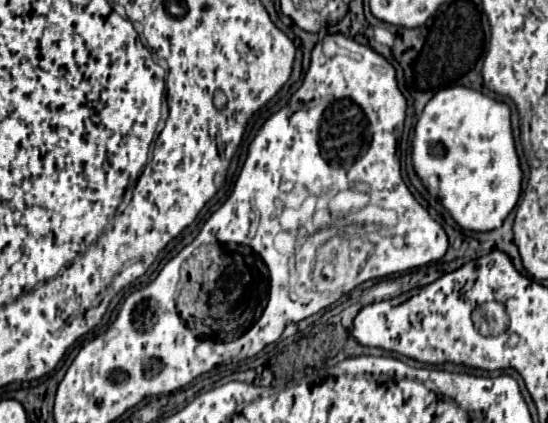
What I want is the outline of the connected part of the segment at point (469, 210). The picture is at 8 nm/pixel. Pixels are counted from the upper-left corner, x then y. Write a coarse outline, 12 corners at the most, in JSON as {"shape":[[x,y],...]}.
{"shape":[[444,87],[412,145],[460,227],[496,229],[522,167],[506,103]]}

